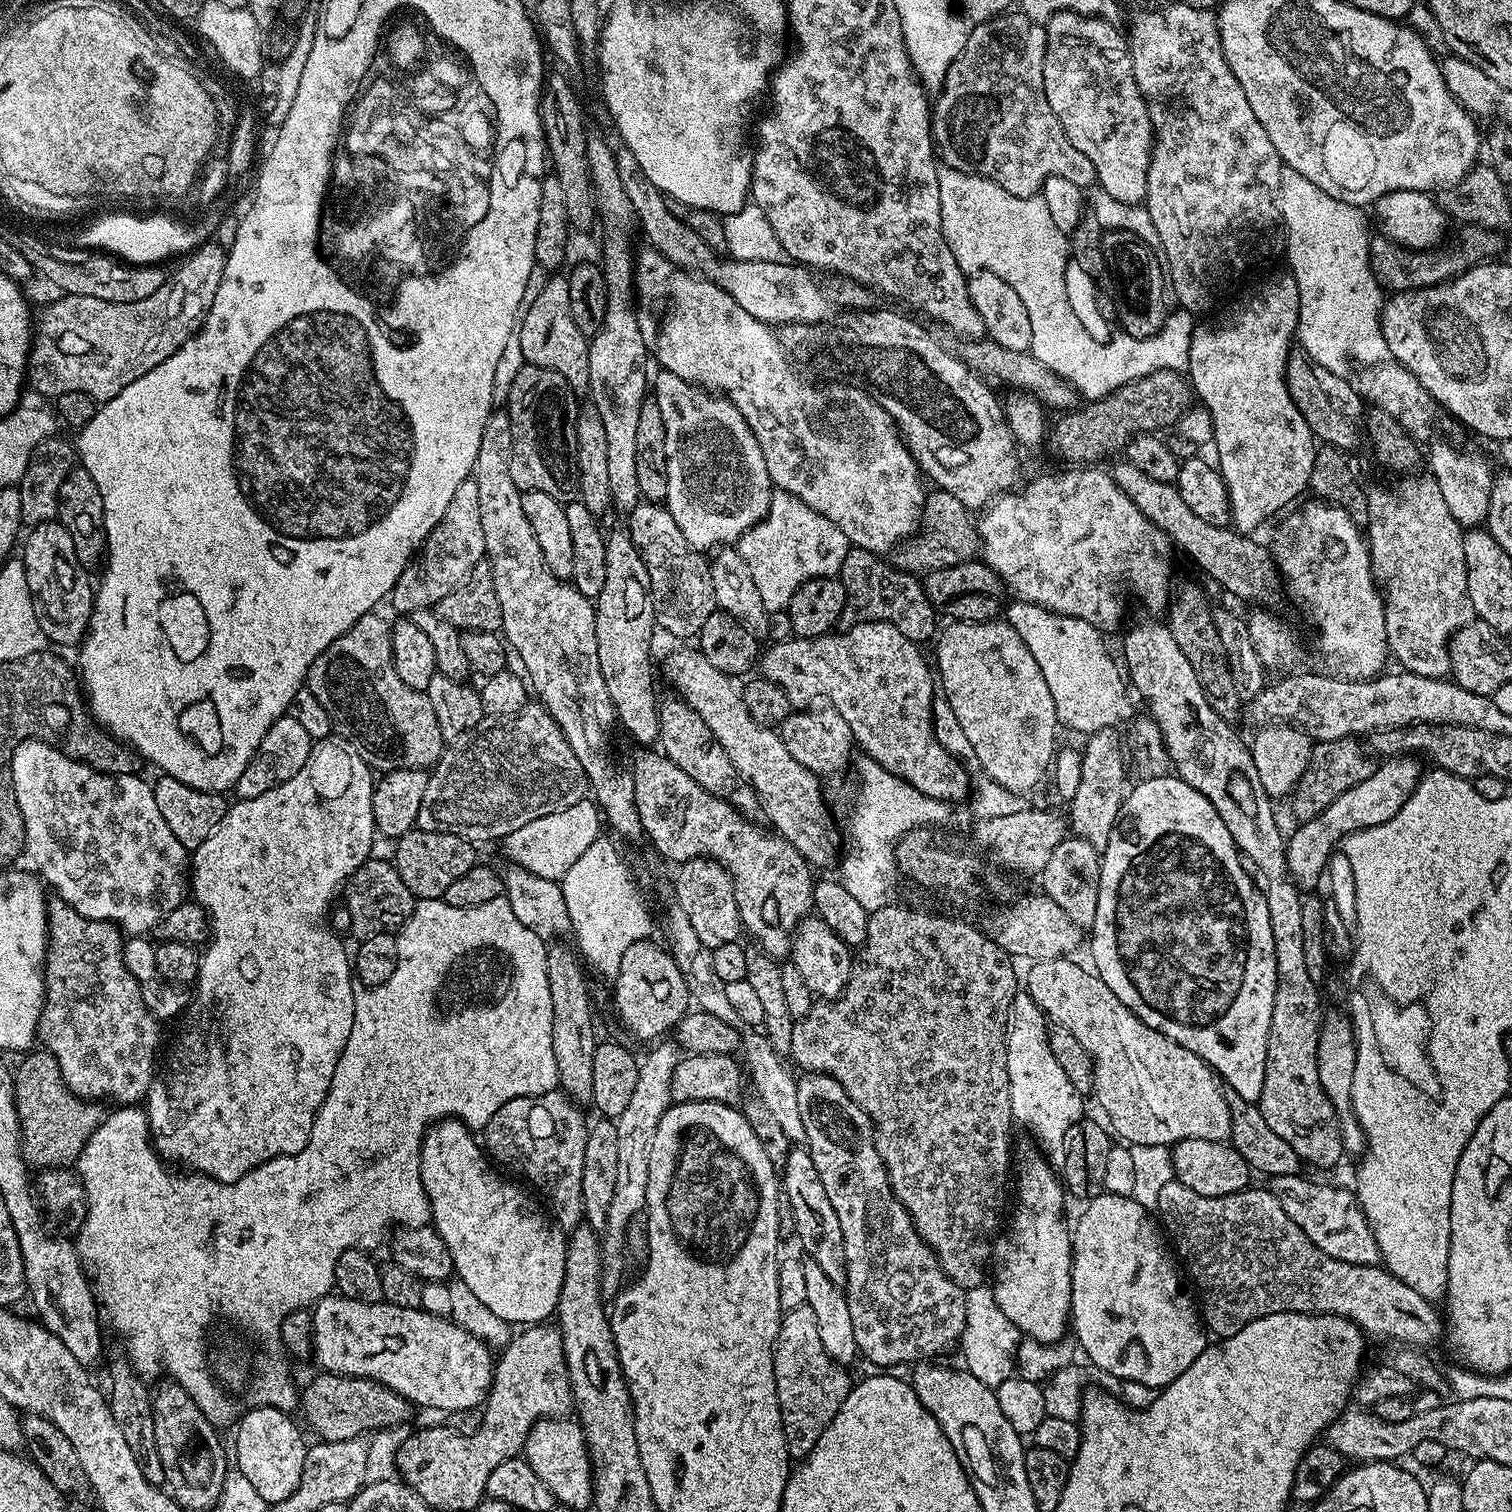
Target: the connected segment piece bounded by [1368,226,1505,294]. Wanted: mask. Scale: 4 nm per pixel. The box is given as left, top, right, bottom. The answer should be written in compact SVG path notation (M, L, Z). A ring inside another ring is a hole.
M1464 226L1459 230L1461 232L1457 234L1453 244L1445 243L1441 248L1423 250L1407 248L1379 234L1373 235L1368 241L1368 261L1370 270L1376 281L1380 283L1381 289L1385 293L1391 294L1441 284L1443 280L1453 280L1456 276L1461 276L1469 268L1476 267L1477 264L1499 257L1496 255L1504 248L1503 239L1505 237L1499 232L1491 232L1488 228L1475 226Z

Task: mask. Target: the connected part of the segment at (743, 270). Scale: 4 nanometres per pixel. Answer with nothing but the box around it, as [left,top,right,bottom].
[615,146,834,326]

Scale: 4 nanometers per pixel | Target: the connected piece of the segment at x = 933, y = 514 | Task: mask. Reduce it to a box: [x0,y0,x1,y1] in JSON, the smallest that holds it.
[890,490,980,574]

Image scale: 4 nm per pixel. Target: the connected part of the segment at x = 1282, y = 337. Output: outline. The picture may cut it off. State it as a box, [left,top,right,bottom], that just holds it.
[1186,271,1317,534]

